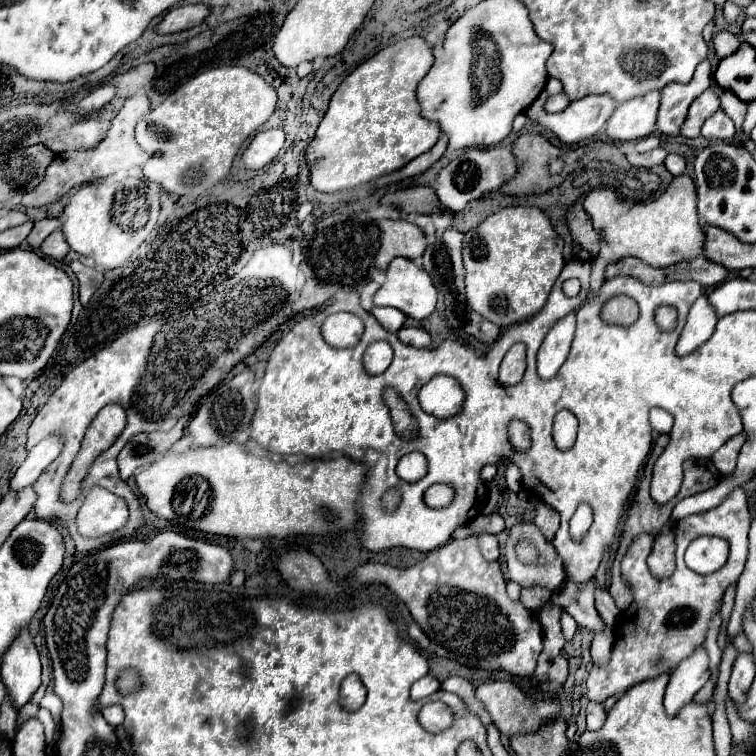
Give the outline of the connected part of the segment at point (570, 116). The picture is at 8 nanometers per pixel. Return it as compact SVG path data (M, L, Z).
M542 92L527 110L527 116L535 116L541 125L547 126L563 144L577 144L585 138L595 136L615 110L615 100L611 96L593 94L571 102L563 112L545 114L541 108L544 97L546 93Z

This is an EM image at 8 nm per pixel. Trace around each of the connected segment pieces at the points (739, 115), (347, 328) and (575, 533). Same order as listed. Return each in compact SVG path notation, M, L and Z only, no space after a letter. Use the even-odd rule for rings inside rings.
M723 90L723 94L721 94L721 110L735 122L735 128L741 134L741 126L743 126L747 104L741 102L737 98L737 94L733 94L731 90Z
M337 312L323 322L323 338L335 348L351 348L360 340L363 329L362 320L356 315Z
M581 504L571 518L571 538L579 542L587 534L591 524L593 524L593 512L587 504Z

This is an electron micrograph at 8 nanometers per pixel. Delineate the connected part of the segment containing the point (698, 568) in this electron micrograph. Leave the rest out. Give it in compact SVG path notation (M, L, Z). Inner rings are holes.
M699 536L695 538L685 552L687 566L697 574L717 572L729 556L729 542L717 536Z

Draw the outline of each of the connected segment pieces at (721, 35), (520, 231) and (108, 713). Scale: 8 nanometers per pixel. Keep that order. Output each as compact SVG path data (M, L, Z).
M717 32L713 36L713 46L715 46L715 52L719 58L725 58L727 54L735 54L741 46L741 40L731 34L731 32Z
M509 206L491 214L485 222L465 234L463 242L463 262L465 262L465 284L467 300L471 308L481 314L485 320L509 328L513 324L525 322L535 316L547 302L547 296L559 278L565 260L563 260L563 238L553 230L549 216L539 208L527 206Z
M107 706L101 714L103 714L103 718L105 718L113 728L117 728L117 726L123 724L123 710L121 710L121 706Z

